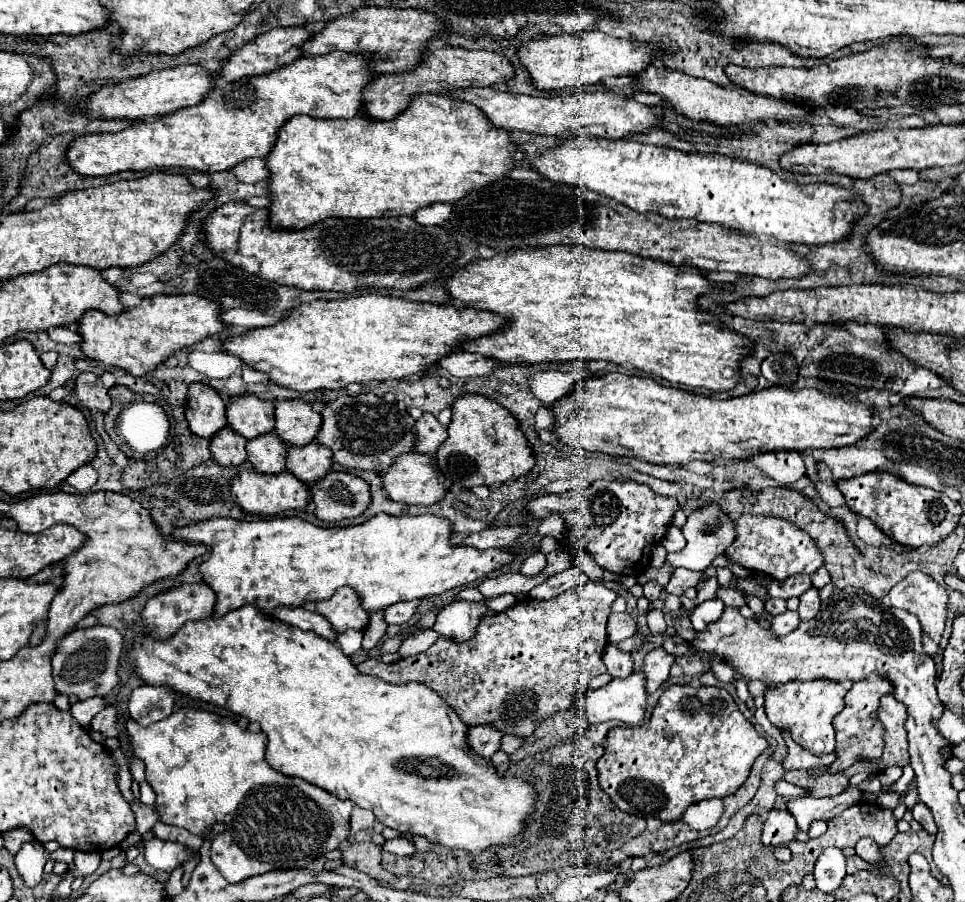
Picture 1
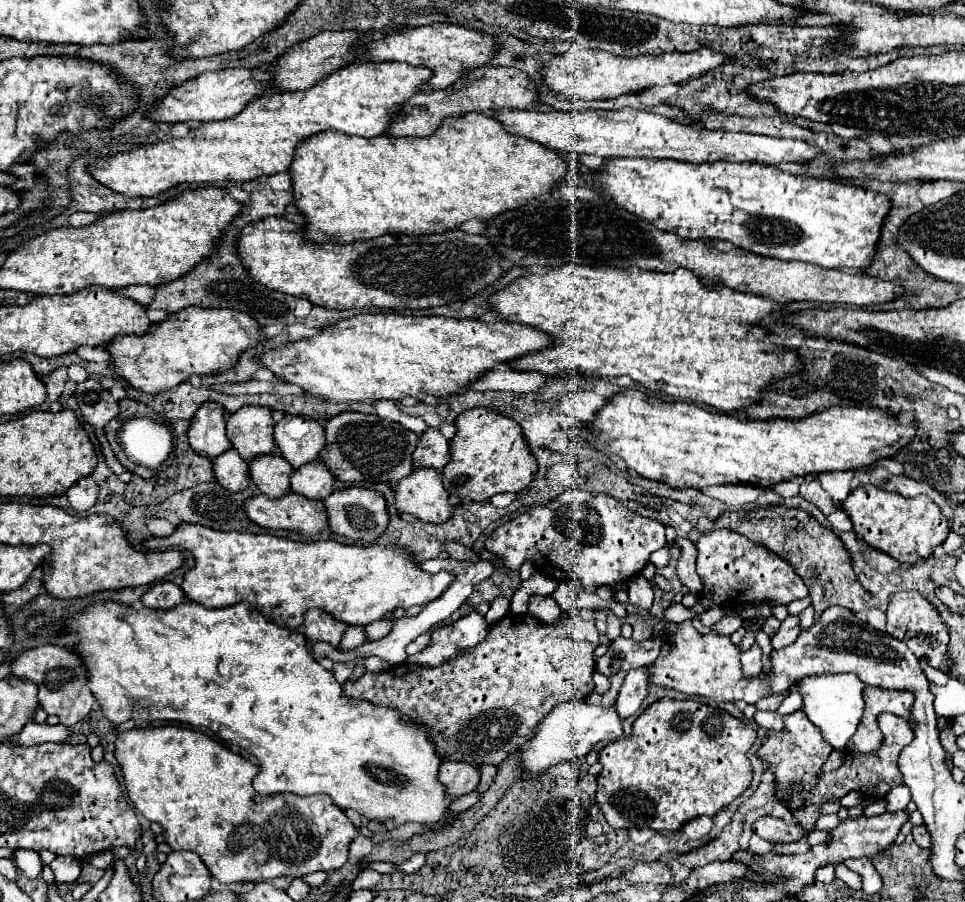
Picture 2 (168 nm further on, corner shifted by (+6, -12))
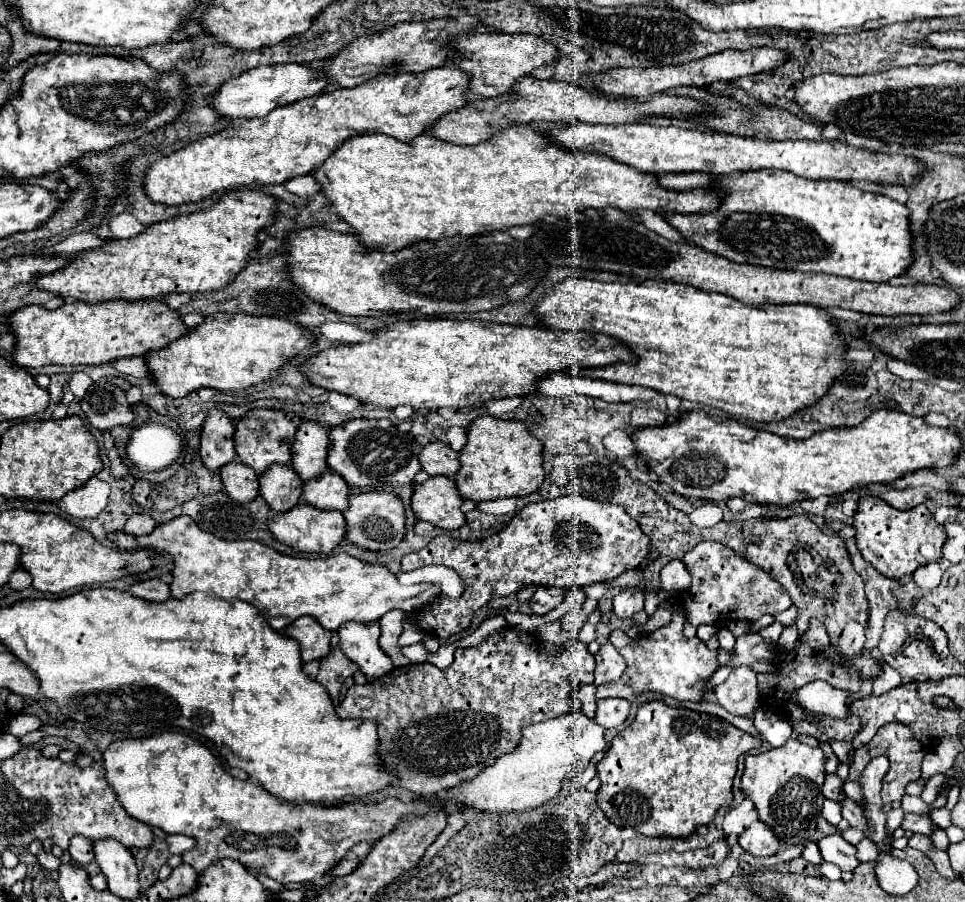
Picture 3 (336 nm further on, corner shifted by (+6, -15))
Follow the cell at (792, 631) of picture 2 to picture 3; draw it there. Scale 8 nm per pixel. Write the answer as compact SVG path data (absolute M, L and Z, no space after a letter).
M759 633L755 635L743 635L737 637L737 643L733 651L717 649L717 667L741 667L751 665L755 661L769 661L769 647L765 647L765 641Z

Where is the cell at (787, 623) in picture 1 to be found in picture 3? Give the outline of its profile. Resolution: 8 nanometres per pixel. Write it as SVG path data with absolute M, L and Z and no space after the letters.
M749 667L733 669L725 683L713 687L713 697L729 713L739 717L753 717L759 707L755 673Z

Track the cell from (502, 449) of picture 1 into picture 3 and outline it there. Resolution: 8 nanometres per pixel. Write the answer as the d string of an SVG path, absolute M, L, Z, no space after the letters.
M477 417L467 429L467 447L459 453L461 469L455 481L461 497L479 503L499 497L525 497L537 491L545 479L541 451L543 443L531 435L523 421Z

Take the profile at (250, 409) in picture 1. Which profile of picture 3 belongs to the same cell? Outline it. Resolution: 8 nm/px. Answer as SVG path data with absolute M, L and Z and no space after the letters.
M251 409L249 413L245 413L245 417L239 419L235 427L235 451L239 455L239 461L249 465L257 475L263 475L273 463L289 465L295 431L297 431L297 423L287 419L283 411Z

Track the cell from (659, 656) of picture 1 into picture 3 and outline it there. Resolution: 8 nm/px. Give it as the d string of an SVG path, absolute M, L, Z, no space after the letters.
M599 699L593 721L605 729L619 727L629 715L629 701L625 699Z

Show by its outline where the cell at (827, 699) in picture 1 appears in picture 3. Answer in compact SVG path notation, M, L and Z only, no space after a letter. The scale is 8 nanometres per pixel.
M789 739L783 747L779 749L769 749L759 755L749 755L745 757L745 771L741 777L741 791L745 797L749 797L759 813L759 821L763 821L779 839L783 845L799 845L801 841L807 841L815 835L817 831L817 819L823 809L825 797L821 795L821 787L825 781L825 757L819 747L805 745L801 741Z

